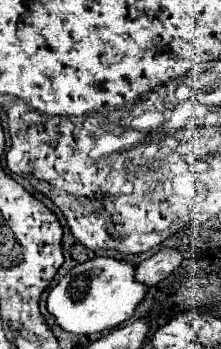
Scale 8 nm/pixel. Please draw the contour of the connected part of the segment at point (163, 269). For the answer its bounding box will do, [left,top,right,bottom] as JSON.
[136,247,184,287]

